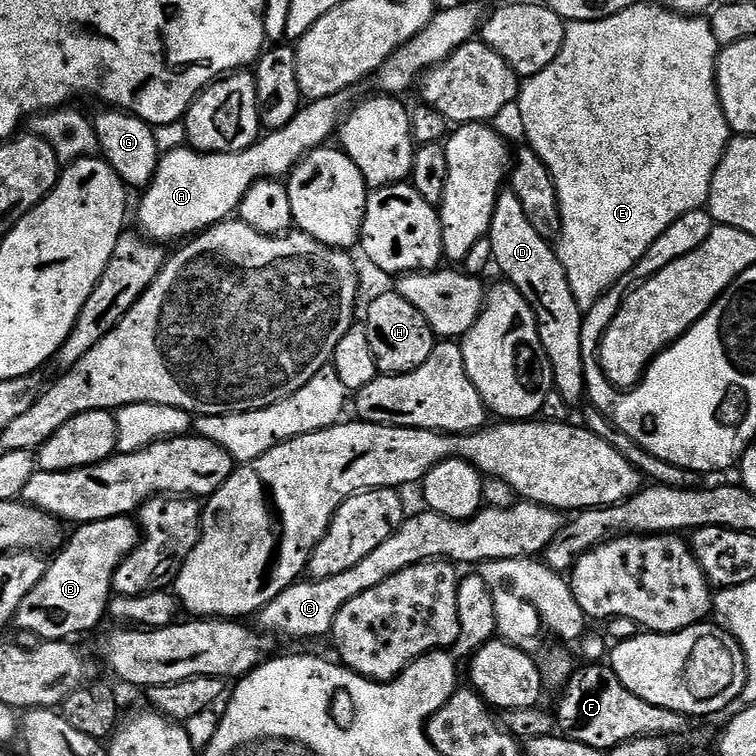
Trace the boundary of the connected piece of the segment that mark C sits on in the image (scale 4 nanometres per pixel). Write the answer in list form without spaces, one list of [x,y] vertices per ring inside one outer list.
[[[517,502],[509,508],[484,506],[468,520],[455,520],[431,510],[423,511],[405,518],[396,527],[396,532],[390,534],[382,546],[366,554],[358,566],[350,566],[350,570],[342,570],[342,574],[334,574],[334,578],[304,578],[282,590],[282,594],[278,594],[278,598],[258,614],[259,627],[268,634],[277,632],[280,636],[297,636],[300,640],[307,636],[327,637],[334,626],[334,618],[338,618],[338,610],[342,610],[346,602],[358,598],[358,594],[366,594],[366,590],[378,586],[378,582],[386,582],[386,578],[394,578],[394,574],[410,566],[425,564],[427,560],[446,560],[461,566],[484,564],[487,560],[536,558],[539,552],[540,555],[547,553],[550,542],[556,540],[566,523],[557,509],[527,502]]]

